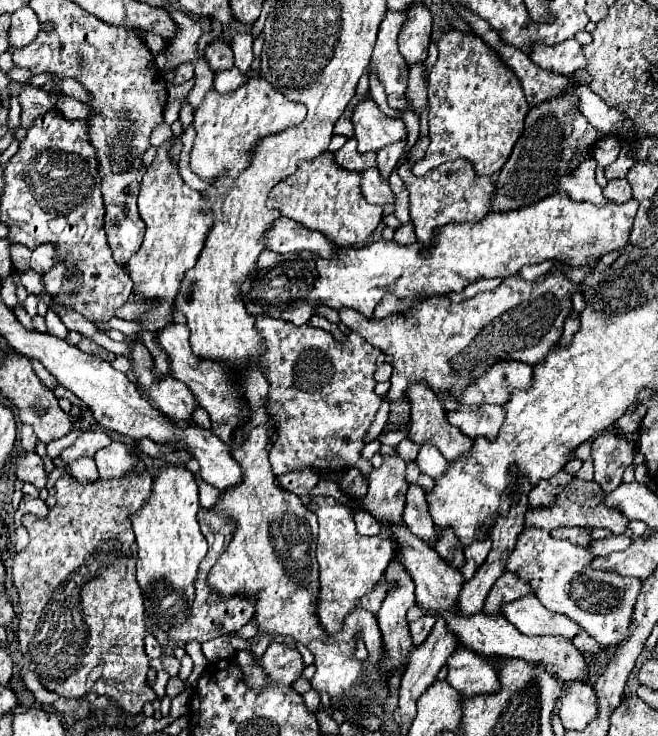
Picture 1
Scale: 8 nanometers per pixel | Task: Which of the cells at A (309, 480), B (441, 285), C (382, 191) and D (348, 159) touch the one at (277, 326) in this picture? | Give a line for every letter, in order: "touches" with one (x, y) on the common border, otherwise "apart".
A: touches (299, 469)
B: touches (282, 319)
C: apart
D: apart

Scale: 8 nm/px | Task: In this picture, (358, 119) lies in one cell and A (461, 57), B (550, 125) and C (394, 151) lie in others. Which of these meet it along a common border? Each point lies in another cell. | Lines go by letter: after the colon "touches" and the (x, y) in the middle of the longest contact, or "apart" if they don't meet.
A: apart
B: apart
C: touches (390, 144)

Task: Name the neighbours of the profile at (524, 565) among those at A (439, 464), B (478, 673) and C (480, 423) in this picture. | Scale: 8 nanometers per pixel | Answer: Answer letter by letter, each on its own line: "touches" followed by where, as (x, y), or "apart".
A: apart
B: apart
C: apart

